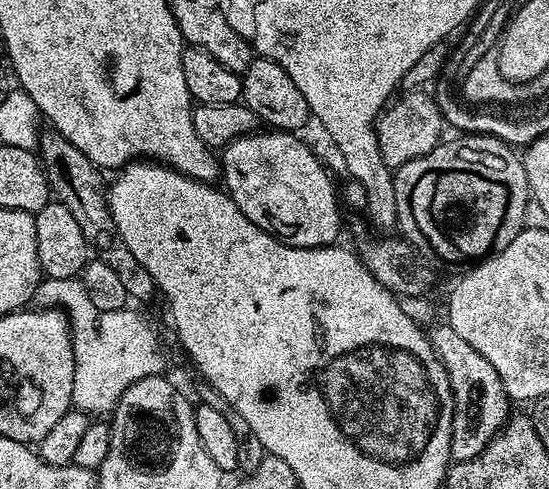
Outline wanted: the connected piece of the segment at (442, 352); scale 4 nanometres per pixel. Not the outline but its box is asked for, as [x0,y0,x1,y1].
[428,322,512,460]

